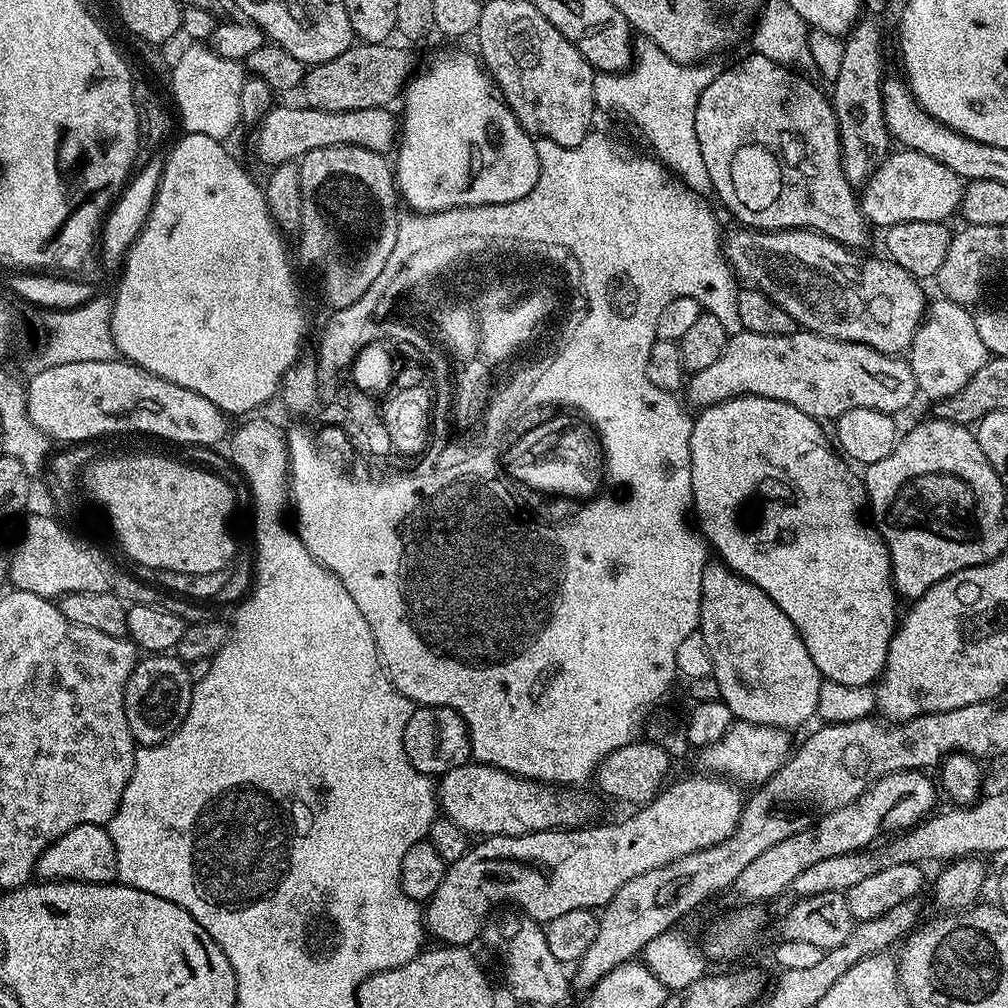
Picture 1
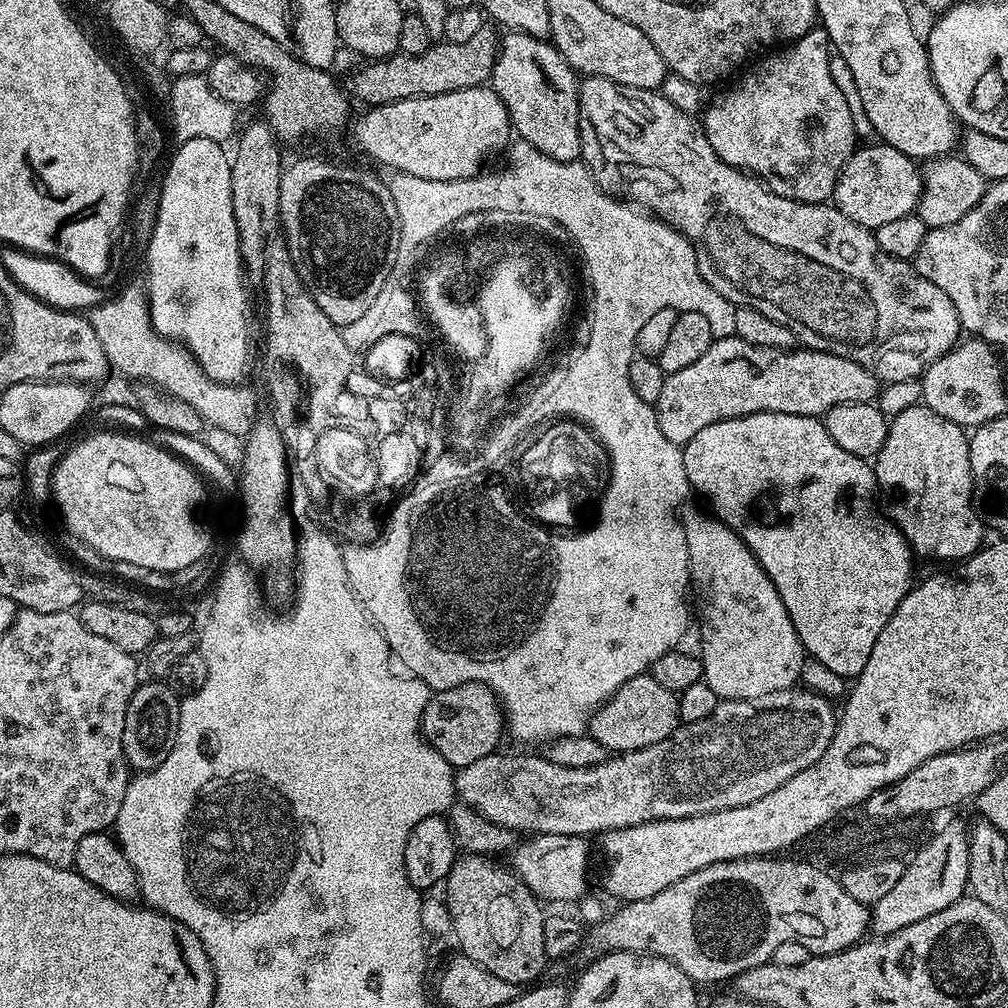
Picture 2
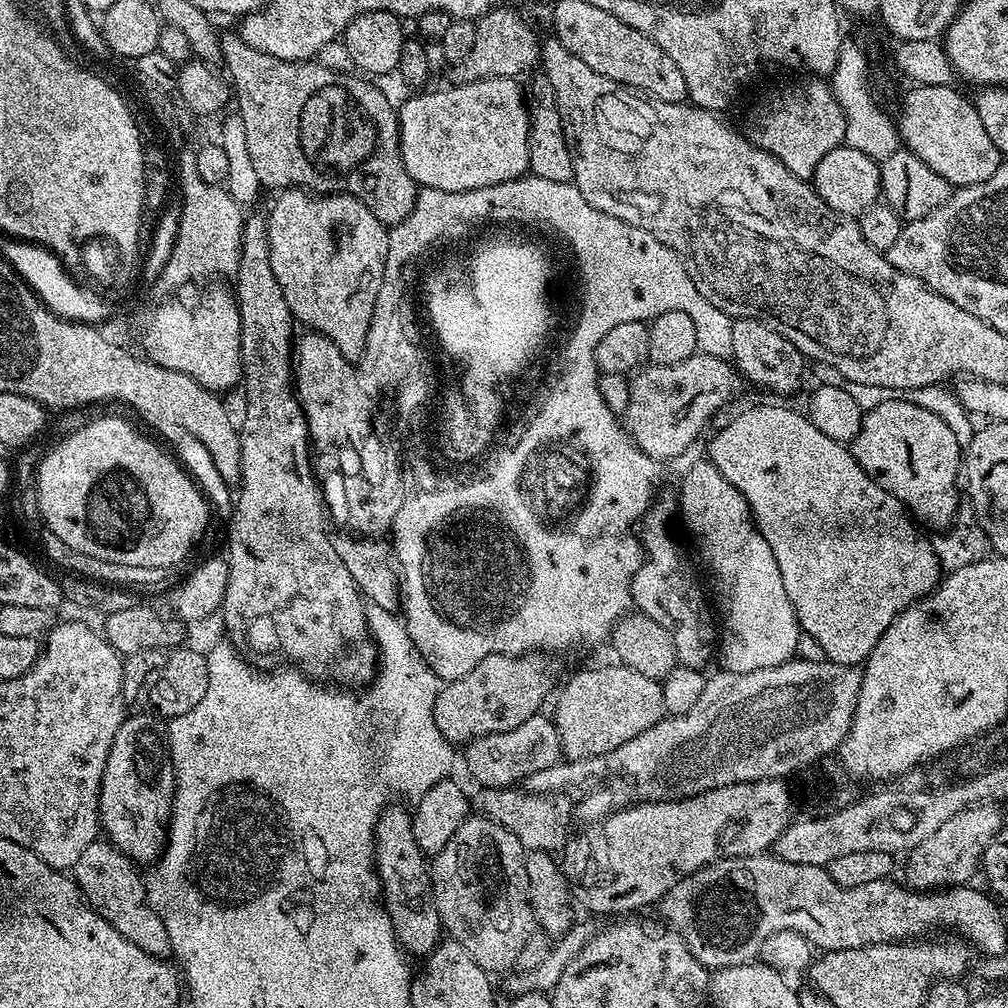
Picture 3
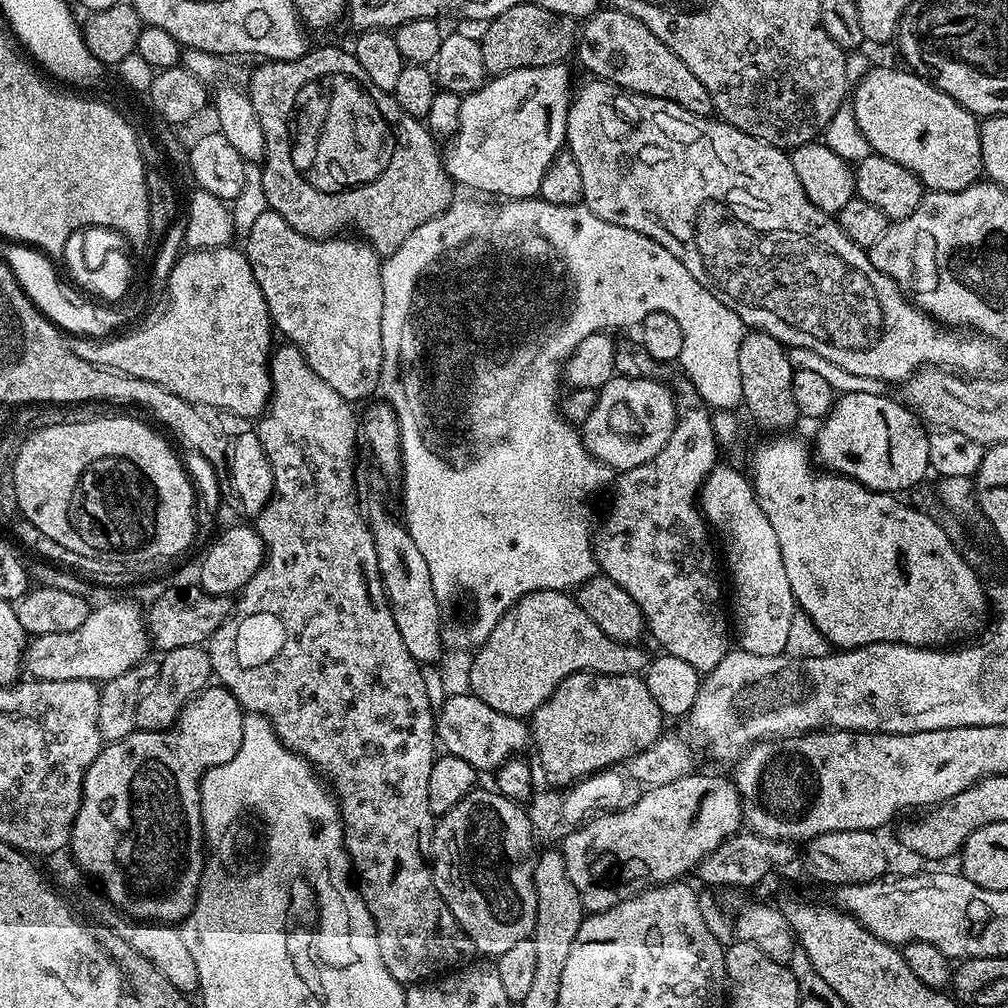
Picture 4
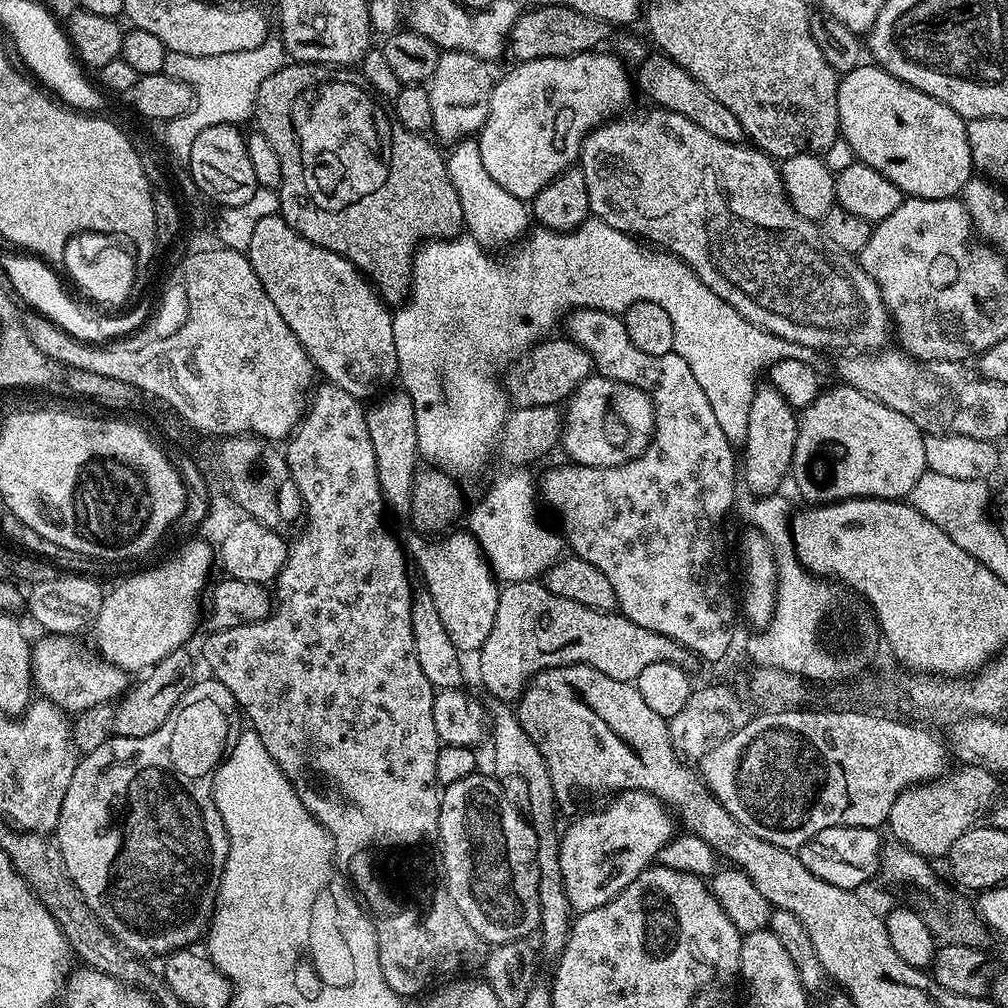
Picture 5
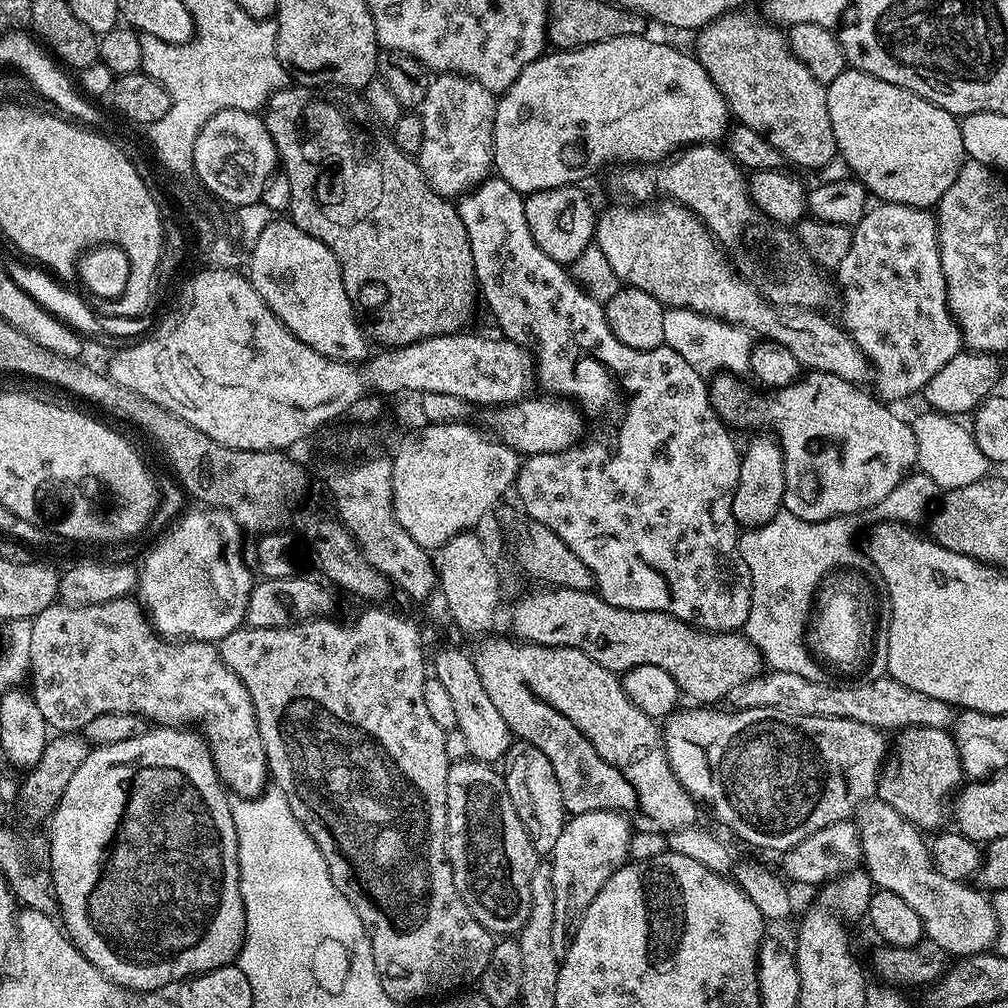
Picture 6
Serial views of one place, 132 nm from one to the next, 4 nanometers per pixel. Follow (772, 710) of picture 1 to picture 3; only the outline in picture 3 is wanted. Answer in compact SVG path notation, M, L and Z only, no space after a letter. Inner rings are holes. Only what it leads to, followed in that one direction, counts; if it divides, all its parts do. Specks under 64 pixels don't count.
M703 458L697 464L692 464L688 468L688 474L680 480L680 504L678 500L678 516L684 519L684 524L688 527L688 532L692 535L694 543L700 547L700 556L704 559L704 564L708 567L708 572L712 575L712 584L716 587L716 596L720 599L720 612L724 615L724 624L722 620L722 631L718 636L718 652L724 655L723 667L729 672L753 672L754 670L766 670L770 666L778 666L796 656L796 647L802 635L800 624L796 620L794 614L794 606L790 606L790 597L786 595L786 586L782 586L782 570L778 570L778 562L774 562L774 550L770 550L770 546L766 542L766 538L762 538L760 531L756 529L756 522L752 518L752 511L746 502L746 498L734 486L730 486L730 482L726 482L726 478L722 478L722 470L718 470L718 466L714 466L711 459Z

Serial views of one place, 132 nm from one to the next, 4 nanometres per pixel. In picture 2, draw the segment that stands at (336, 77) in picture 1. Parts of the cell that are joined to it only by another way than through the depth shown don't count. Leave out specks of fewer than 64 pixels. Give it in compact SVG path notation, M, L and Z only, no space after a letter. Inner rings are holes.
M485 26L466 42L436 42L426 50L426 54L397 54L389 56L387 60L365 63L365 68L358 69L352 76L351 95L355 99L357 96L364 106L375 106L398 102L411 96L437 96L487 85L492 79L498 51L498 32L496 36L495 31L495 27Z

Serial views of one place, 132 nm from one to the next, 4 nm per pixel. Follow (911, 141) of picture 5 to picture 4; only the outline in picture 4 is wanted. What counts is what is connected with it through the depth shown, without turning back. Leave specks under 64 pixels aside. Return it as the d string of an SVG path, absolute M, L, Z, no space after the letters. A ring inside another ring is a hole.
M872 66L863 78L855 81L850 92L850 107L854 118L858 118L858 130L862 130L875 155L890 158L890 162L898 162L898 166L906 166L906 170L917 176L925 189L933 192L957 192L969 188L982 176L982 146L977 117L954 102L954 98L934 87L925 77L918 76L911 70L903 71Z

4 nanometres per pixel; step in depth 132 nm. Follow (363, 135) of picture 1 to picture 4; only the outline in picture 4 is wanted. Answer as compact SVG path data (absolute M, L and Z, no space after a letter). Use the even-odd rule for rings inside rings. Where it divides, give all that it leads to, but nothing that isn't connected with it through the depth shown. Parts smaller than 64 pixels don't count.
M561 62L510 70L491 77L477 92L461 99L460 125L442 152L444 169L457 185L508 196L509 201L526 200L539 193L546 166L568 139L568 105L573 87L568 66Z

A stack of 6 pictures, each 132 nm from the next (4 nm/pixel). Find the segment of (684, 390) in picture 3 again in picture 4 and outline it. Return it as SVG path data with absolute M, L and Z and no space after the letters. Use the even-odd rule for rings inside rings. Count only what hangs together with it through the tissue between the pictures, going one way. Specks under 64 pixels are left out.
M615 375L599 388L594 410L582 426L584 448L617 473L650 462L666 446L678 409L673 389L656 378Z

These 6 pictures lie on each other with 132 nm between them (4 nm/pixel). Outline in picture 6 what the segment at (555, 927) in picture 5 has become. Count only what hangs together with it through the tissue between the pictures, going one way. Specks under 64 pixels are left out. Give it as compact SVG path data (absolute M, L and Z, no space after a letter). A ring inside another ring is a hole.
M517 739L508 747L508 754L502 761L502 775L510 794L510 802L528 831L537 857L547 857L554 850L554 842L558 842L566 819L562 786L558 786L558 778L554 774L554 766L550 766L550 758L546 758L546 754L538 750L538 746Z

